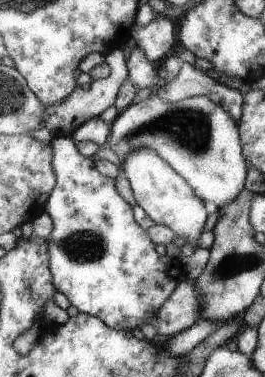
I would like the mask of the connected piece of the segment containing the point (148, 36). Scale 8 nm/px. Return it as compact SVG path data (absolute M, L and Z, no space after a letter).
M163 16L154 18L143 28L133 23L129 35L134 45L138 46L152 63L160 65L177 46L174 33L174 23L167 16Z

